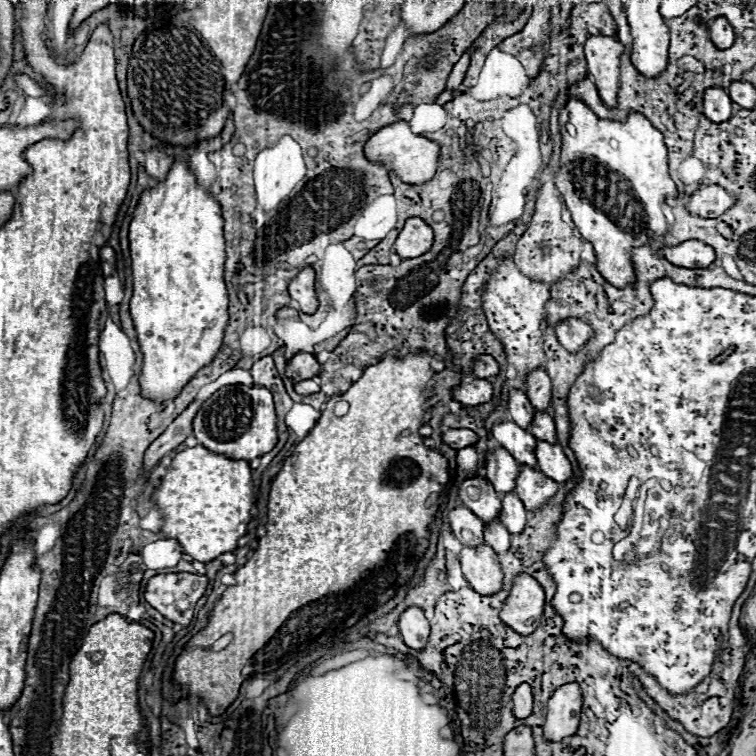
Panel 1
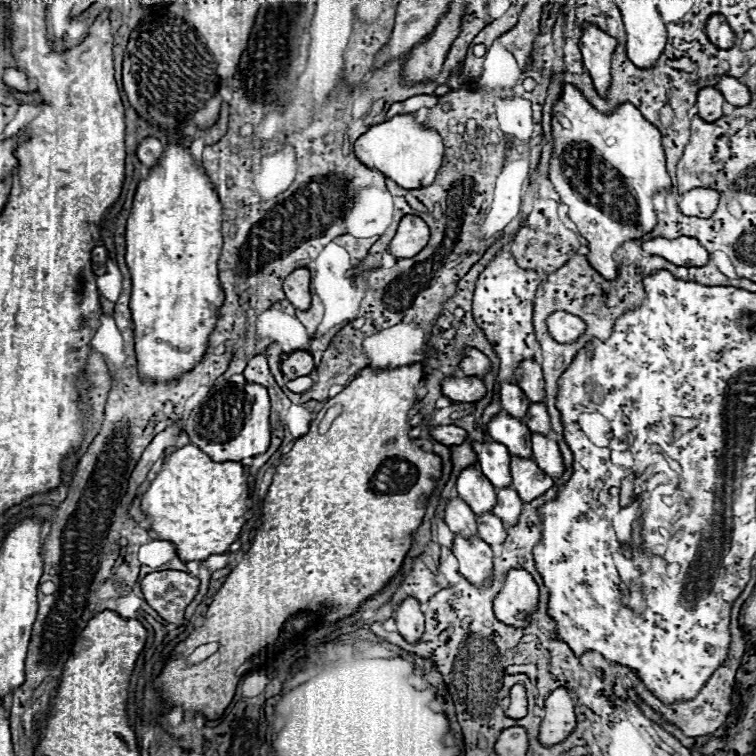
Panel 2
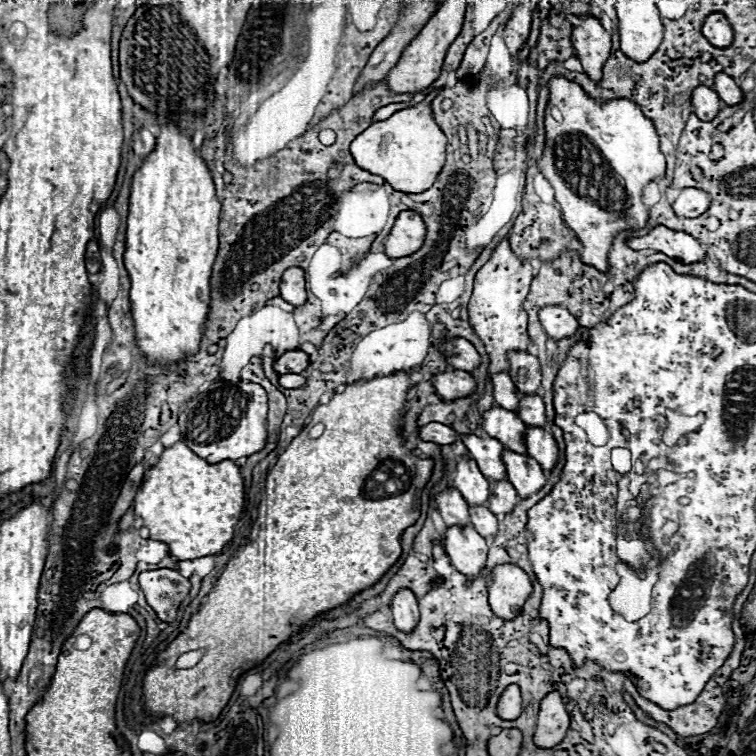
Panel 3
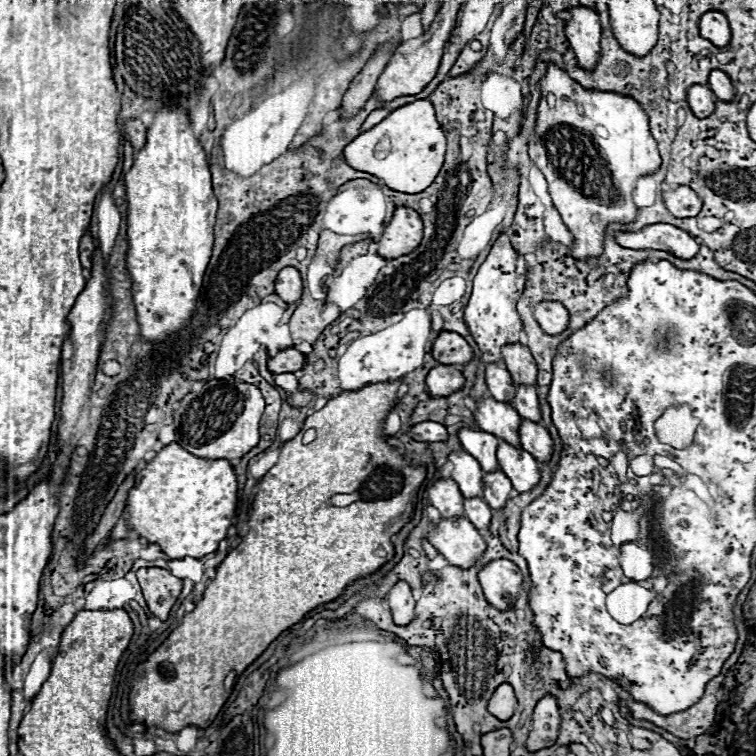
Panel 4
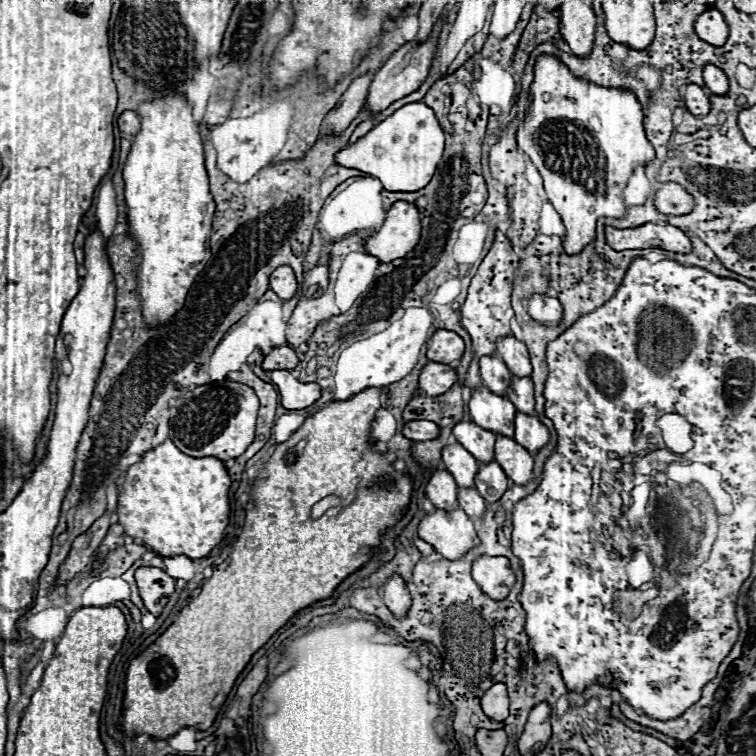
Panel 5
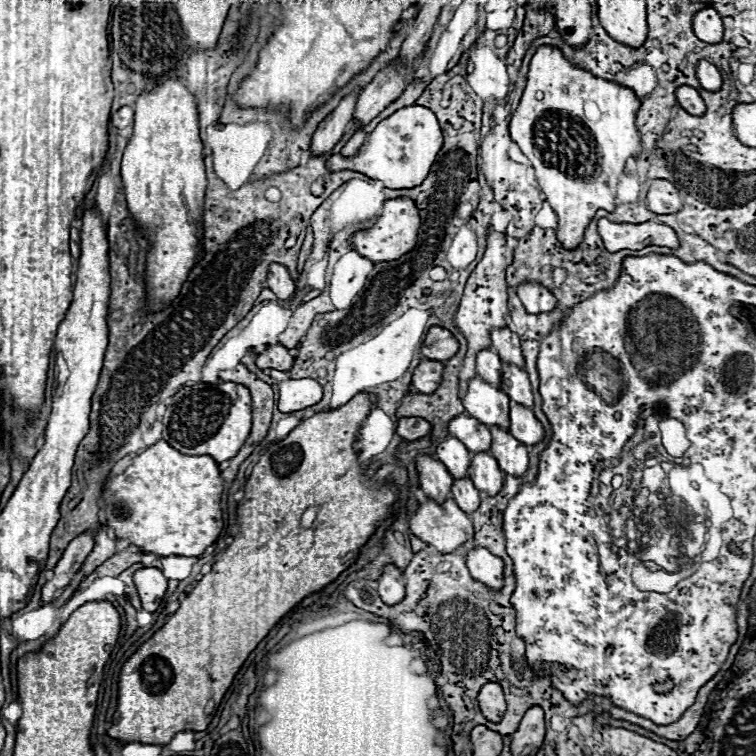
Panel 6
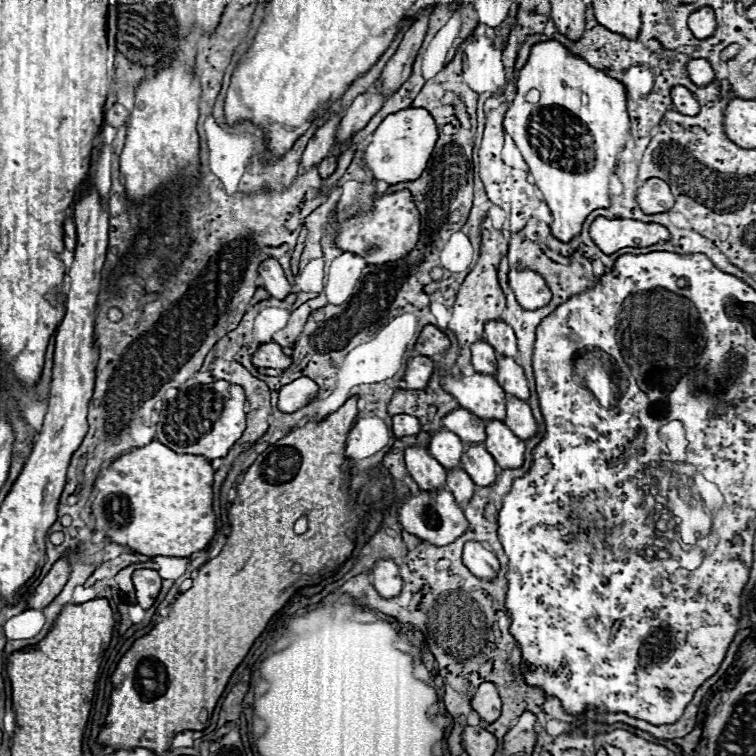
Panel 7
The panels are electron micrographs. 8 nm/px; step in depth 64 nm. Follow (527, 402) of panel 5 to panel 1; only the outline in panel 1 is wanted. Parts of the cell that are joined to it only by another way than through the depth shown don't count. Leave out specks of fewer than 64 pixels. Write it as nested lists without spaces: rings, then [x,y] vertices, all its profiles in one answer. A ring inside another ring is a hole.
[[[534,412],[534,420],[530,424],[530,432],[536,438],[546,438],[546,442],[556,442],[556,430],[554,430],[554,420],[548,412]]]

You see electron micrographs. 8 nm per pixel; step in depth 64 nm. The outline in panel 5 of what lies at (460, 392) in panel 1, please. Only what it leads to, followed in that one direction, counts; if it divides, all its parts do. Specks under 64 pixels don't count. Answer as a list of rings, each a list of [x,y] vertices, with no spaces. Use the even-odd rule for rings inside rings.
[[[428,362],[418,376],[418,390],[422,394],[442,394],[456,382],[456,374],[448,364]]]

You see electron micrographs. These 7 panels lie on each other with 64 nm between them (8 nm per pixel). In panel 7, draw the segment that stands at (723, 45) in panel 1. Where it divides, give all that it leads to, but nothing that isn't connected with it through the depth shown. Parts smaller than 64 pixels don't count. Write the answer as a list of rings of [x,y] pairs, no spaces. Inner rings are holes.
[[[702,6],[702,8],[698,8],[696,12],[690,14],[688,24],[690,24],[690,30],[696,38],[708,38],[708,36],[714,34],[714,28],[716,28],[714,12],[710,8]]]

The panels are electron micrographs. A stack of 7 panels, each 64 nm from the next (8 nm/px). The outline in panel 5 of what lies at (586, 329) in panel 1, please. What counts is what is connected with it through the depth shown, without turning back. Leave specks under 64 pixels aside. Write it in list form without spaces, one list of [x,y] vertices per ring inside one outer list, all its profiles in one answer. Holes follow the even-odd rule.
[[[532,294],[526,300],[528,314],[532,318],[538,318],[538,322],[546,324],[558,324],[562,320],[562,306],[556,298],[546,296],[546,294]]]

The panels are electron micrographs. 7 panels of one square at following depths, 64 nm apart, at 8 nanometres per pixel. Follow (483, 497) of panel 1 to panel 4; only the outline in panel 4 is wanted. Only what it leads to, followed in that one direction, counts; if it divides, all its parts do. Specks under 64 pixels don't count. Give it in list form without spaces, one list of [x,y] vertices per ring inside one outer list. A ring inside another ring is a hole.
[[[464,450],[450,452],[448,460],[454,464],[452,478],[460,486],[460,492],[466,498],[482,496],[482,468],[480,468],[480,464]]]

